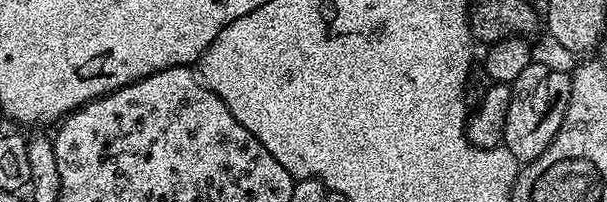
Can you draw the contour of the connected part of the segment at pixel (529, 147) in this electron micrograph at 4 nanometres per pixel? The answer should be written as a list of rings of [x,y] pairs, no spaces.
[[[534,60],[509,86],[511,108],[507,108],[507,124],[503,145],[515,156],[518,164],[534,162],[555,140],[561,131],[563,116],[567,112],[567,100],[571,100],[570,75],[545,62]]]

